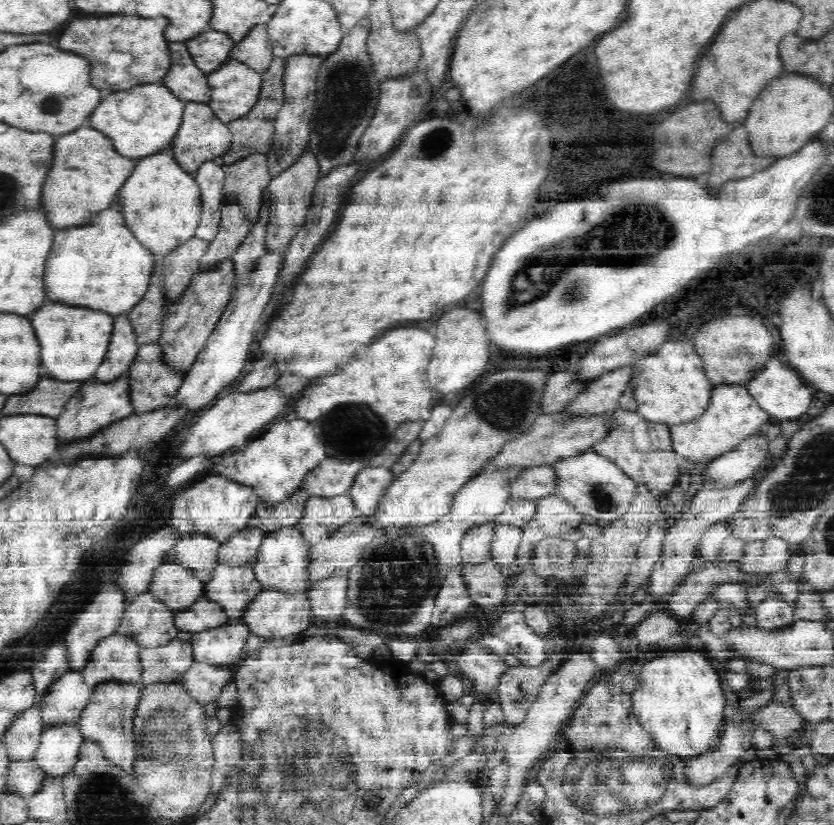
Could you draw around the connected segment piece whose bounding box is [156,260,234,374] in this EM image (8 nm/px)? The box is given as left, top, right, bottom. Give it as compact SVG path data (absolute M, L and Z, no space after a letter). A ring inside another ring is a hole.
M231 260L216 268L202 269L192 278L182 298L176 303L168 304L163 320L163 333L156 345L160 349L161 361L171 372L187 373L196 362L199 353L205 348L234 292L234 286L231 284L232 275Z

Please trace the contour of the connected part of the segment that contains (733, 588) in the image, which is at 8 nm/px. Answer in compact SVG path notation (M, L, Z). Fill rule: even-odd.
M718 582L710 594L711 599L718 605L718 609L738 614L738 616L754 616L759 614L759 604L751 600L747 588L736 582Z

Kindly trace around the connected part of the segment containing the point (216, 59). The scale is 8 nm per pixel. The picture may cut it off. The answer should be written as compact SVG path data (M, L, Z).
M212 28L186 41L194 63L207 75L228 61L235 43L228 33Z

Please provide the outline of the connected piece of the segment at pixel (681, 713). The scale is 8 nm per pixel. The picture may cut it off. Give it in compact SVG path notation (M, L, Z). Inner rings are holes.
M688 648L676 650L670 656L654 657L642 664L636 688L631 693L633 709L645 731L654 737L656 746L670 756L678 756L682 760L694 758L696 755L712 751L716 748L714 740L721 732L724 722L724 710L729 690L723 682L722 674L718 673L710 663L709 656L702 651Z

